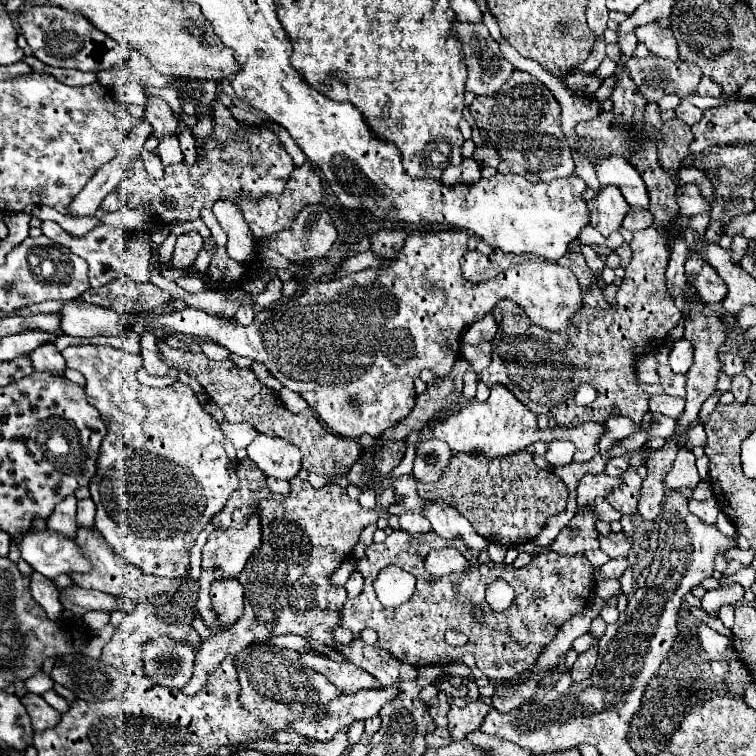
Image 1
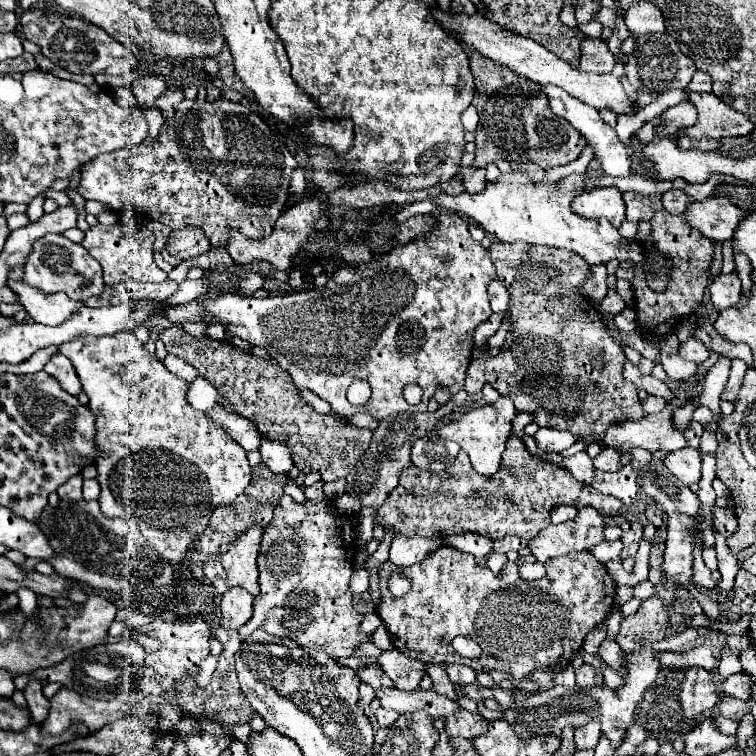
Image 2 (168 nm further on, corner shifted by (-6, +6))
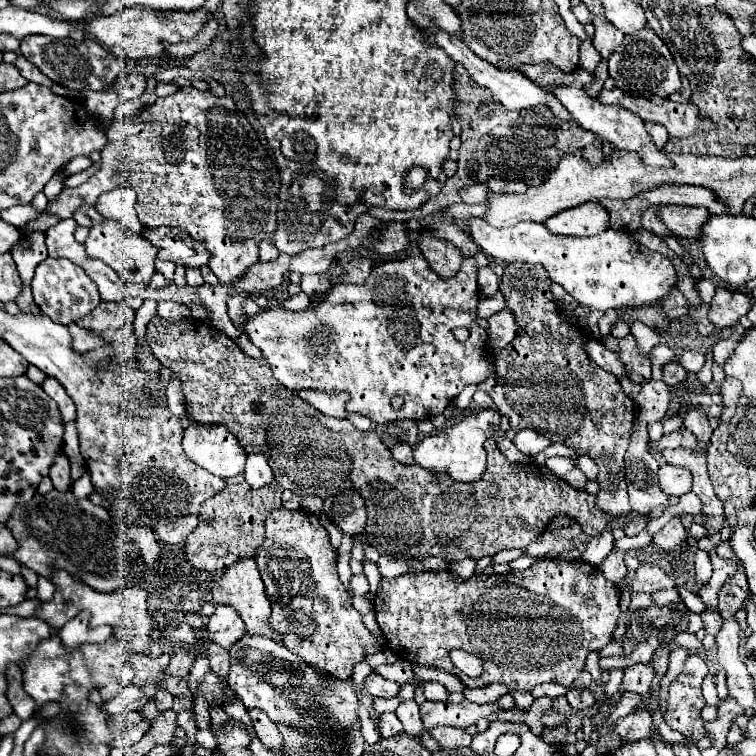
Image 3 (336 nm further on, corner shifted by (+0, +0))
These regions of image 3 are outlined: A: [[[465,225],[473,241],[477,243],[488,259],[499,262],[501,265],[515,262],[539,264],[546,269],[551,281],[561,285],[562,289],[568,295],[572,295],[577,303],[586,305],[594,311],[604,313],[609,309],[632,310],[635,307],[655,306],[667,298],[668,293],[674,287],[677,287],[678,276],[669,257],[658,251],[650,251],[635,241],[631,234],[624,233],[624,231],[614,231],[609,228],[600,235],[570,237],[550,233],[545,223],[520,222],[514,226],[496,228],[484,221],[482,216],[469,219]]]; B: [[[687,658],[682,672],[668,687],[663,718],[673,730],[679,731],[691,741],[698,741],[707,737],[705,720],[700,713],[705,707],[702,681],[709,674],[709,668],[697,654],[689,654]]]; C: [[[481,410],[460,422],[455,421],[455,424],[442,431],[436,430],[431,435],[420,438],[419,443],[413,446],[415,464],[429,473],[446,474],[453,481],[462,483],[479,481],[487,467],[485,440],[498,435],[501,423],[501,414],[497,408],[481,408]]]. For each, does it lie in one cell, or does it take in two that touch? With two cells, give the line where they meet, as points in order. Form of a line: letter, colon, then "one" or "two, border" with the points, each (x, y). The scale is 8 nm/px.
A: one
B: one
C: one

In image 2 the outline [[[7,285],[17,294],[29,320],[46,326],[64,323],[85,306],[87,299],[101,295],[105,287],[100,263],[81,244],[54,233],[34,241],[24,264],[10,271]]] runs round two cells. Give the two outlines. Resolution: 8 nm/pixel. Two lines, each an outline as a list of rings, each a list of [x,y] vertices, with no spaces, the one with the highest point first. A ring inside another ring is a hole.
[[[49,233],[36,239],[23,266],[22,280],[24,284],[44,293],[66,294],[67,298],[86,302],[104,291],[103,269],[79,243],[73,243],[62,234]]]
[[[23,266],[14,267],[14,270],[10,271],[7,285],[17,294],[29,320],[35,323],[56,326],[70,319],[70,316],[85,306],[85,302],[67,298],[62,292],[47,294],[30,287],[21,281],[22,276]]]

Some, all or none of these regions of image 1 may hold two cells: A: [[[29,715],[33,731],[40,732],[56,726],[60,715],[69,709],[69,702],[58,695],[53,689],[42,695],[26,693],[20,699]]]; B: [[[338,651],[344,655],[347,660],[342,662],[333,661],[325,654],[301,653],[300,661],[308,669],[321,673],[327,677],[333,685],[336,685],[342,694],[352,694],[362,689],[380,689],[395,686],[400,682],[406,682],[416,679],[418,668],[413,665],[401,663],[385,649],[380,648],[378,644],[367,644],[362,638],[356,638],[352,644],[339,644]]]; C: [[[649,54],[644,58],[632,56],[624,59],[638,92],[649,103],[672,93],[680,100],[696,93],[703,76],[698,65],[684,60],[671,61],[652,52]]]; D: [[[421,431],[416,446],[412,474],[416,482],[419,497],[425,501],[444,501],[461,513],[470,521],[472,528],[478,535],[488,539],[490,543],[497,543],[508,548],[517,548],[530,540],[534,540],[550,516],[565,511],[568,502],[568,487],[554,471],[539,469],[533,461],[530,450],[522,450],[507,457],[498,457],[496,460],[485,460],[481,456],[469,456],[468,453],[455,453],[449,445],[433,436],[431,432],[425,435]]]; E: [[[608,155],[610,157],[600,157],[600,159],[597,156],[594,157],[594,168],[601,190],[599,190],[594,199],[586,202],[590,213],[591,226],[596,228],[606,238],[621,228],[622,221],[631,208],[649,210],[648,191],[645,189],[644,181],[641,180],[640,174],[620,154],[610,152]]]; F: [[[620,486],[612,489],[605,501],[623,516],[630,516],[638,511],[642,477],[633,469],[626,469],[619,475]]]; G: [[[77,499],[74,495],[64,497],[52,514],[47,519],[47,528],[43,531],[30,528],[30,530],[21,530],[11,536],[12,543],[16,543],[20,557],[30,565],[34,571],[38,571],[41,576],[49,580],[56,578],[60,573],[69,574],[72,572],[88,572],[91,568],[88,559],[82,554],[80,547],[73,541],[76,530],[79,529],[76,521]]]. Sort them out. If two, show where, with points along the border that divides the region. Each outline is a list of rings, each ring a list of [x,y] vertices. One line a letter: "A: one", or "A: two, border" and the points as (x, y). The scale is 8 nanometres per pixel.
A: two, border (41, 695), (51, 705), (61, 713)
B: two, border (346, 660), (350, 660), (369, 672), (382, 687)
C: one
D: two, border (453, 454), (441, 475), (434, 482), (417, 482)
E: two, border (601, 188), (609, 185), (615, 187), (630, 208)
F: one
G: two, border (46, 528), (59, 533), (72, 538)

